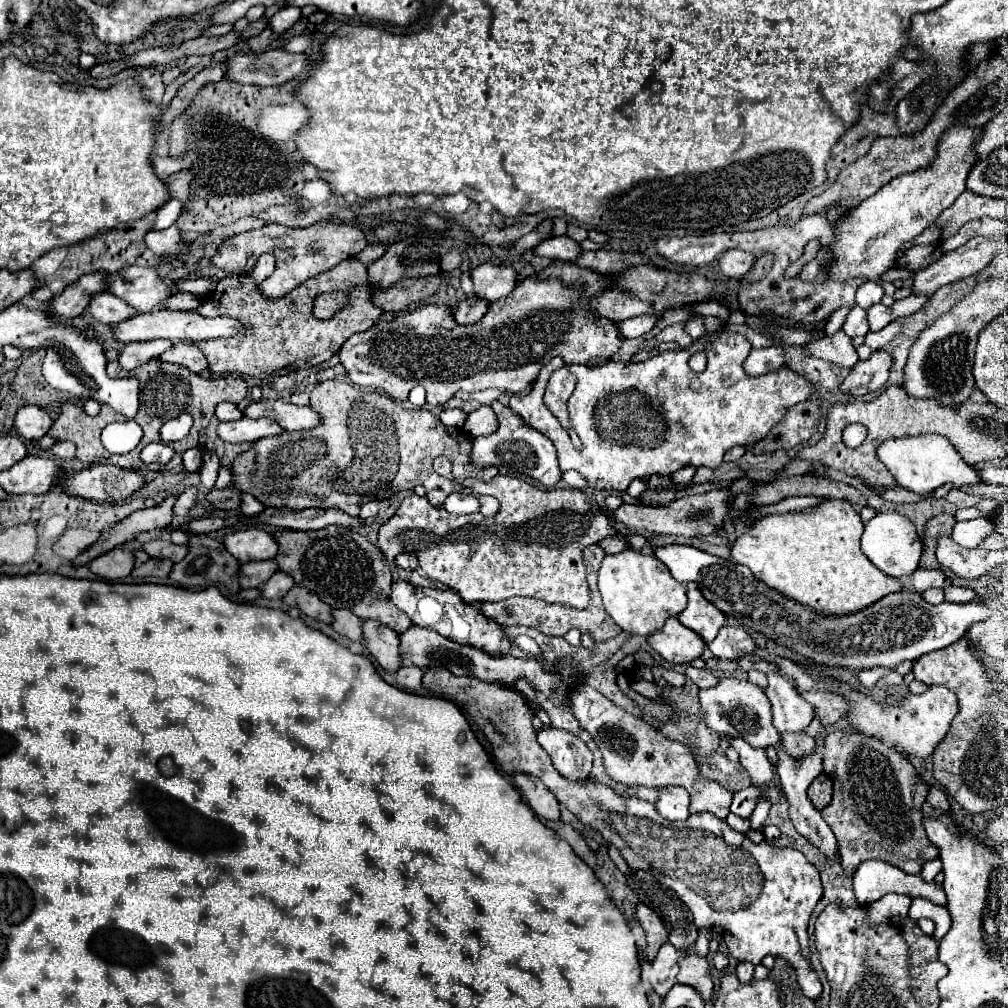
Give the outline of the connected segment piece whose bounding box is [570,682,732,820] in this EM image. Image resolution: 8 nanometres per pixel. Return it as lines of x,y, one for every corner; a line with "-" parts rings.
578,684
570,692
570,708
580,722
584,730
592,734
596,740
606,772
612,780
628,786
648,786
648,788
658,788
658,786
682,786
690,792
692,804
690,812
712,812
718,818
726,818
730,812
732,804
732,794
720,786
718,782
712,780
702,780
698,778
696,762
688,748
682,744
664,738
660,732
656,732
650,724
646,724
642,718
626,712
624,708
616,706
608,698
604,698
598,690
594,690
588,684

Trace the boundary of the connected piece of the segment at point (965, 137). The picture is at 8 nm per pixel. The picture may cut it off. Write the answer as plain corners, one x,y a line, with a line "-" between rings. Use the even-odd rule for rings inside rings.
952,126
942,134
936,160
922,170
902,174
880,188
874,196
864,200
858,208
844,214
836,224
836,238
830,246
820,248
816,258
810,260
798,274
804,282
824,280
880,280
880,276
894,266
896,252
902,244
914,240
928,226
936,222
942,210
946,210
964,190
966,176
974,166
972,142
976,142
982,128

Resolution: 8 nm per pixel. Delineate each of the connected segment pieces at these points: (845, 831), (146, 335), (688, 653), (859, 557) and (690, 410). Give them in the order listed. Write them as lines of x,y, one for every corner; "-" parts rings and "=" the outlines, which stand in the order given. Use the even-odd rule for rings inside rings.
836,730
826,736
824,774
834,782
834,796
822,816
836,834
846,874
852,876
864,860
882,860
906,874
918,874
926,860
938,858
938,848
928,840
922,826
922,802
928,786
906,756
888,748
878,736
=
156,310
156,312
146,312
146,314
136,314
112,330
114,338
120,344
128,342
146,342
154,338
168,338
172,342
192,342
192,340
210,340
210,338
228,338
244,332
244,326
234,320
234,318
204,318
196,312
172,312
172,310
=
668,618
658,632
648,636
648,644
670,664
688,664
706,648
704,640
678,618
=
822,500
818,506
804,512
786,512
786,514
768,514
756,520
744,534
736,538
732,544
732,558
738,564
744,564
752,570
752,574
762,580
766,586
782,592
784,596
798,600
800,604
808,604
816,612
824,614
850,614
870,606
872,602
884,598
890,592
898,592
902,586
896,578
880,572
868,556
860,550
862,536
862,520
858,510
848,500
=
718,330
692,342
690,348
668,350
638,364
624,364
618,360
608,360
594,368
572,364
570,368
574,368
576,390
568,400
568,412
572,412
572,426
582,448
574,448
568,432
542,402
550,374
564,366
562,358
552,358
540,370
540,376
530,390
514,394
510,398
510,408
526,424
554,442
562,472
578,470
596,490
616,490
624,494
634,478
648,478
652,474
666,476
684,466
718,468
730,448
756,444
786,416
788,408
808,400
814,392
812,384
788,366
782,366
780,372
748,376
742,364
750,350
752,346
744,336
-
696,352
704,352
708,358
704,372
694,372
688,366
690,356
-
620,392
640,392
640,396
644,396
644,404
648,404
648,408
656,408
656,412
664,416
664,440
660,440
656,448
624,444
620,436
616,436
616,440
604,440
604,436
600,436
600,428
596,428
596,408
600,408
600,400
620,396

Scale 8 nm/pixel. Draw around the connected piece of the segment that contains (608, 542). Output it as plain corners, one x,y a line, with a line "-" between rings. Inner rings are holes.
608,536
608,538
600,540
598,546
600,546
606,554
618,554
618,552
622,552
622,550
628,548
628,542
626,542
624,538
620,538
620,536

